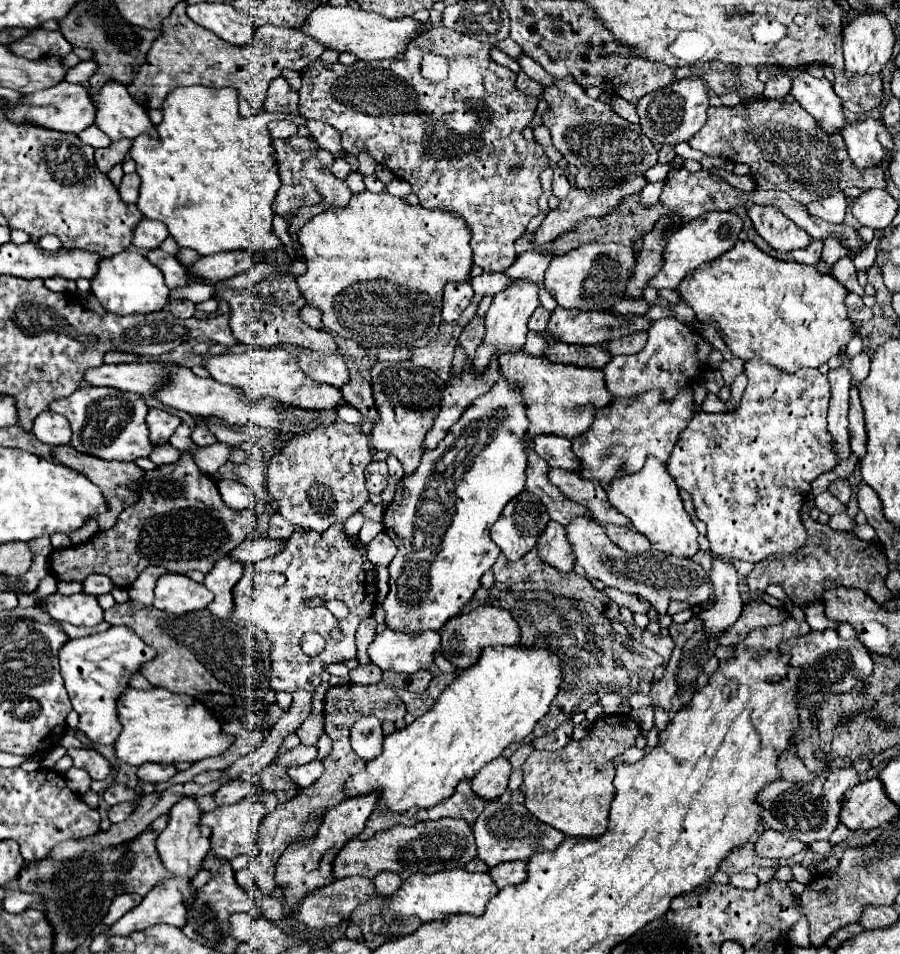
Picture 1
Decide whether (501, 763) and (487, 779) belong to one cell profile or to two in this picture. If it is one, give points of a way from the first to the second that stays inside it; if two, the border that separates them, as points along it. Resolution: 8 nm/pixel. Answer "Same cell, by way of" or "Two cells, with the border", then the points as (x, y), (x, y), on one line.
Same cell, by way of (493, 772)

